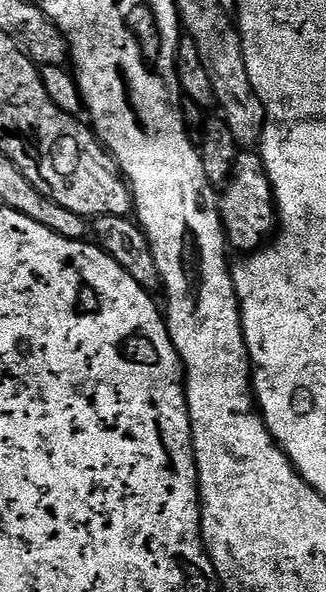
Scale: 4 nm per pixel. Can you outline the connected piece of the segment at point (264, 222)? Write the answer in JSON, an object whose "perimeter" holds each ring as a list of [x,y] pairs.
{"perimeter":[[[239,152],[238,158],[234,160],[232,175],[221,190],[218,210],[226,231],[226,243],[231,250],[239,249],[239,254],[249,255],[257,253],[271,240],[270,232],[273,229],[275,232],[278,225],[278,207],[261,152]]]}

